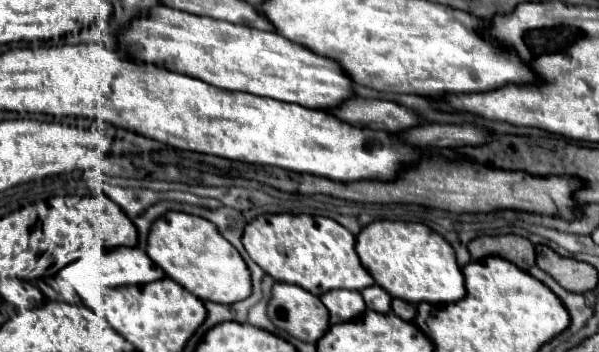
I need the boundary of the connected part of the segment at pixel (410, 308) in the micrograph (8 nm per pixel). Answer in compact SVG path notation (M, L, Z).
M393 299L393 301L391 301L391 309L393 309L393 313L395 313L397 317L401 317L401 319L405 319L405 321L413 321L417 307L415 307L413 303L409 303L409 301Z

